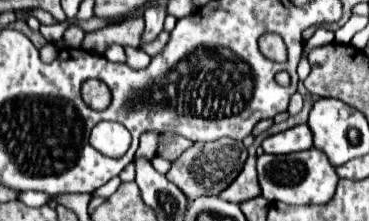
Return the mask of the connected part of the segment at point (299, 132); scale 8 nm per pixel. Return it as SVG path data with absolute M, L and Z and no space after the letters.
M300 124L286 132L268 136L262 142L262 148L266 154L292 154L292 152L308 150L312 148L312 132L306 124Z

